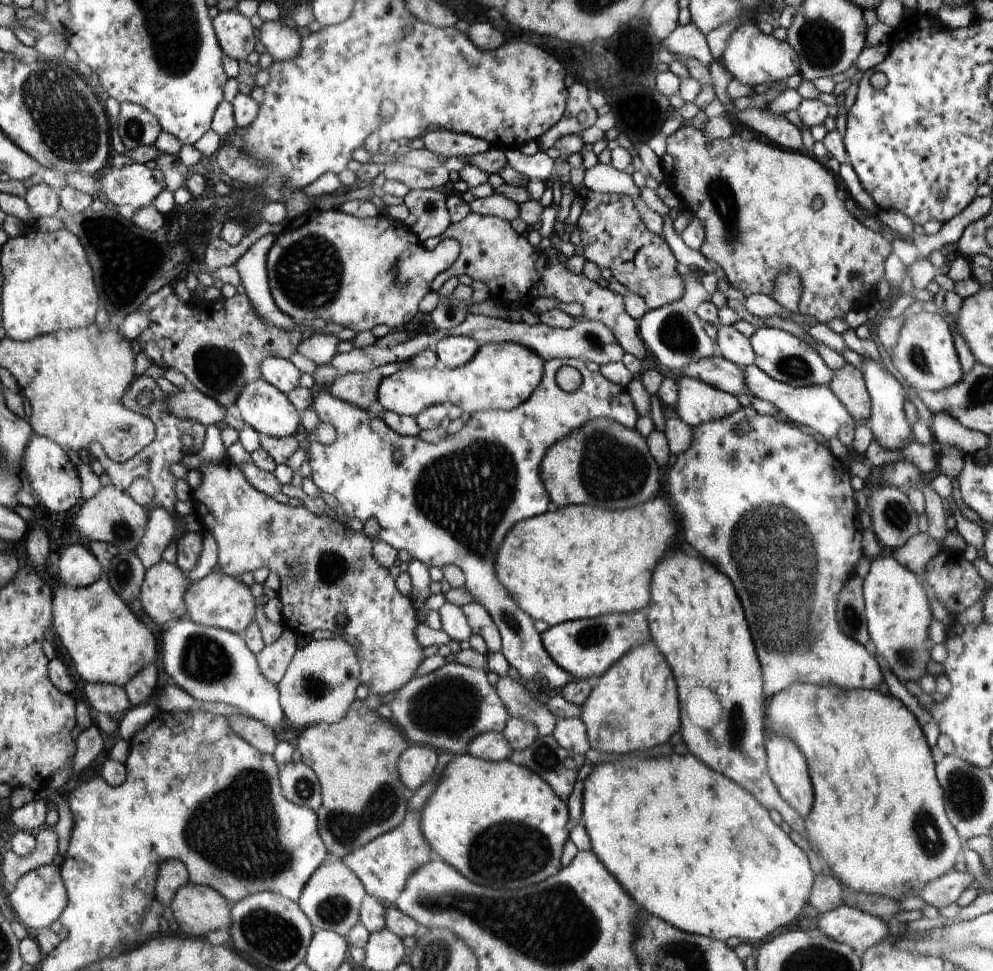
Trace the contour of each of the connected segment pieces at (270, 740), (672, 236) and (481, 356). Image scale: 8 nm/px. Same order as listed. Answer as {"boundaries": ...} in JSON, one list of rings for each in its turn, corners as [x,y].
{"boundaries":[[[[240,712],[235,715],[226,716],[232,730],[240,735],[261,753],[272,755],[276,748],[276,736],[269,726],[263,722],[257,721],[255,718],[242,715]]],[[[665,214],[663,216],[663,222],[663,230],[660,237],[666,241],[668,248],[676,257],[677,262],[694,269],[700,269],[704,268],[704,266],[708,266],[709,260],[699,250],[688,247],[676,234],[673,227],[673,214]]],[[[486,343],[479,346],[474,358],[462,366],[452,368],[436,366],[429,369],[400,369],[383,378],[377,390],[379,400],[387,411],[415,417],[432,405],[456,405],[468,414],[502,409],[509,411],[524,404],[540,384],[545,362],[533,351],[516,343]]]]}

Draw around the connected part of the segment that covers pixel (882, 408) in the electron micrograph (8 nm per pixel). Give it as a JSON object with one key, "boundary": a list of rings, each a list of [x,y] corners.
{"boundary":[[[864,356],[863,358],[863,377],[871,398],[871,415],[866,425],[870,427],[873,438],[884,450],[903,450],[904,442],[913,435],[912,427],[906,419],[907,411],[904,411],[904,402],[906,403],[908,400],[904,388],[902,388],[904,383],[891,368],[886,370],[876,362]]]}

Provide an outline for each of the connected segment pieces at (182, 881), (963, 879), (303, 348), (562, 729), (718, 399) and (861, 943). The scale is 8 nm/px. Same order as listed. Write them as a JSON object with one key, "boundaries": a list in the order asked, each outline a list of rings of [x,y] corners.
{"boundaries":[[[[166,861],[160,865],[155,884],[155,898],[163,906],[171,906],[176,891],[189,883],[189,874],[180,861]]],[[[952,870],[943,874],[936,880],[930,881],[926,887],[921,890],[920,897],[928,905],[932,905],[937,911],[944,906],[954,904],[960,898],[960,894],[969,888],[974,882],[974,876],[970,872]]],[[[317,330],[317,332],[307,335],[296,347],[296,351],[317,365],[330,365],[333,356],[343,347],[344,345],[337,339],[337,336]]],[[[580,717],[569,719],[557,719],[553,732],[556,742],[567,750],[585,756],[591,748],[591,742],[587,735],[587,728]]],[[[683,377],[676,404],[678,416],[691,427],[734,414],[741,405],[733,394],[701,380]]],[[[848,905],[820,914],[816,924],[816,933],[848,945],[859,953],[891,935],[888,923]]]]}

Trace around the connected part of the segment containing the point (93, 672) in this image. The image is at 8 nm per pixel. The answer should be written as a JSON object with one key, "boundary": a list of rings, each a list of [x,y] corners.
{"boundary":[[[101,576],[85,587],[61,585],[53,590],[52,604],[52,630],[62,640],[76,672],[86,682],[123,688],[141,668],[158,664],[159,642],[152,630],[134,616],[106,577]]]}

